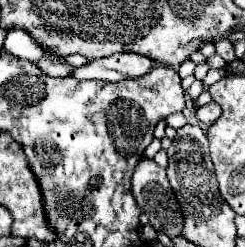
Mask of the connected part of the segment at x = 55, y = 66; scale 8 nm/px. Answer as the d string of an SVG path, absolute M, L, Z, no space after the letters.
M41 57L39 61L35 61L37 63L37 67L41 69L41 71L45 71L47 75L53 75L53 77L69 77L69 75L73 75L73 71L75 71L75 67L73 65L69 65L65 59L61 59L61 57Z

